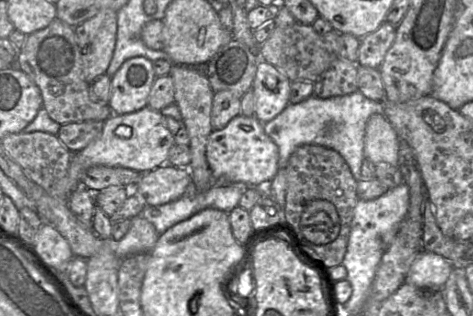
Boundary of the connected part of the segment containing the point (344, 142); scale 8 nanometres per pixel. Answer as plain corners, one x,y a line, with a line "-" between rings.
359,90
351,94
325,99
311,95
300,103
289,103
275,118
264,123
265,133
276,143
279,149
278,171
267,184
268,195
281,209
285,209
286,166
293,151
303,144
315,144
334,149
345,159
354,178
357,181
361,180
365,128
369,117
373,114
383,114
381,102
365,97

